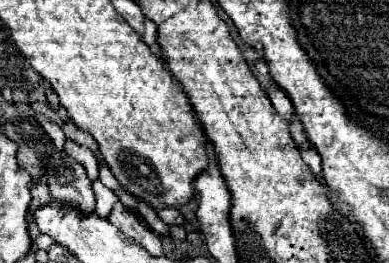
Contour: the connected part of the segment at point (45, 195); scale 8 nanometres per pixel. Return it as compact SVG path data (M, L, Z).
M31 180L31 194L33 194L33 200L31 200L31 210L29 212L33 212L39 204L45 204L45 202L49 202L51 200L51 194L49 194L49 188L47 188L47 184L43 182L43 180Z

